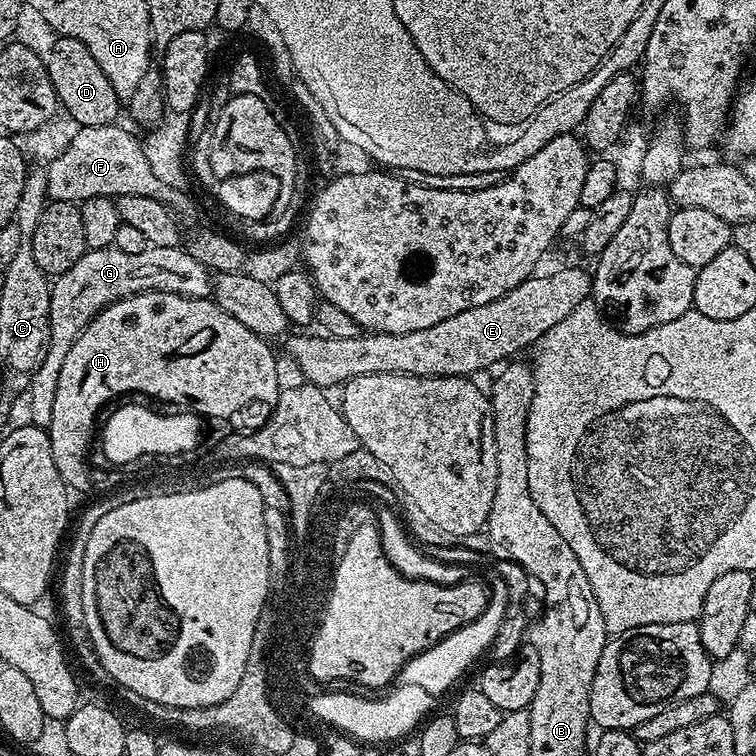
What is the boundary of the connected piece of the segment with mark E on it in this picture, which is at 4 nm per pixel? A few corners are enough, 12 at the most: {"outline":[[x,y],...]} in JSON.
{"outline":[[589,269],[529,276],[410,334],[289,335],[325,390],[370,374],[472,378],[591,297]]}

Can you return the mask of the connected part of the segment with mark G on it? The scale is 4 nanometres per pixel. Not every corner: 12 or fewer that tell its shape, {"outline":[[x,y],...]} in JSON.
{"outline":[[183,247],[89,248],[51,281],[48,346],[26,384],[47,428],[70,346],[143,292],[195,300],[213,273]]}

